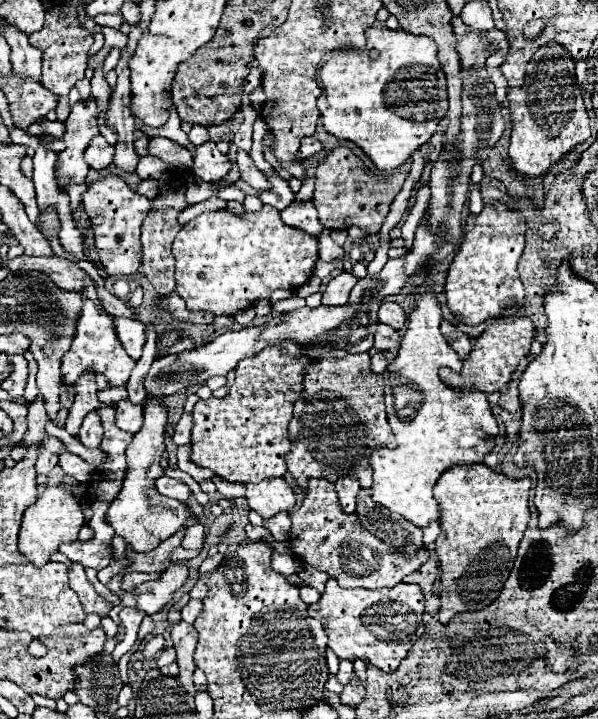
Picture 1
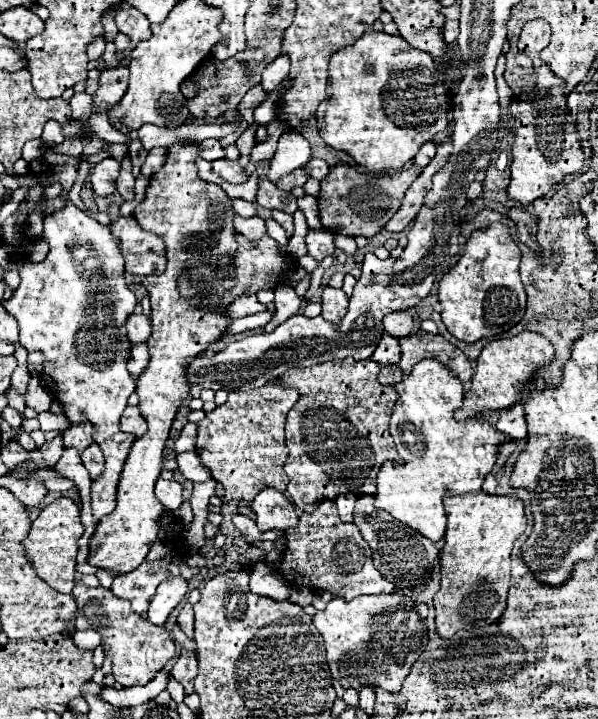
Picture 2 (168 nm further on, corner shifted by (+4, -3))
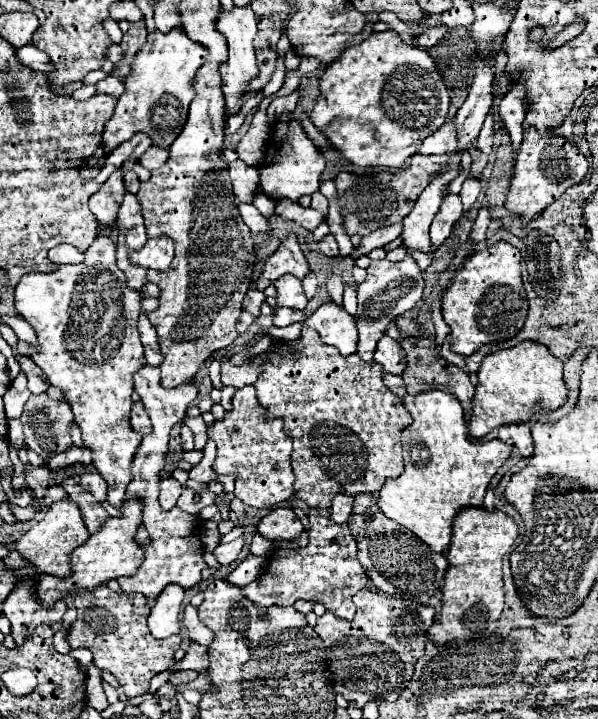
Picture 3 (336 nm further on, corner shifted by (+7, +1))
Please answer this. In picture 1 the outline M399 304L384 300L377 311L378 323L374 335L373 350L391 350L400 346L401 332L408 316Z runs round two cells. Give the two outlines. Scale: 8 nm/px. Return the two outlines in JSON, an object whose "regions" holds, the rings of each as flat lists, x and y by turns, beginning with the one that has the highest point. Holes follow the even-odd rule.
{"regions":[[[384,300,377,311,378,321,388,324,391,328,395,328,395,330,403,331,408,319,408,316,405,314,406,312,403,310,396,302]],[[378,321,374,335,375,341,373,350,397,350,400,346,401,332,401,330,395,330,395,328,391,328,388,324,383,324,383,322]]]}

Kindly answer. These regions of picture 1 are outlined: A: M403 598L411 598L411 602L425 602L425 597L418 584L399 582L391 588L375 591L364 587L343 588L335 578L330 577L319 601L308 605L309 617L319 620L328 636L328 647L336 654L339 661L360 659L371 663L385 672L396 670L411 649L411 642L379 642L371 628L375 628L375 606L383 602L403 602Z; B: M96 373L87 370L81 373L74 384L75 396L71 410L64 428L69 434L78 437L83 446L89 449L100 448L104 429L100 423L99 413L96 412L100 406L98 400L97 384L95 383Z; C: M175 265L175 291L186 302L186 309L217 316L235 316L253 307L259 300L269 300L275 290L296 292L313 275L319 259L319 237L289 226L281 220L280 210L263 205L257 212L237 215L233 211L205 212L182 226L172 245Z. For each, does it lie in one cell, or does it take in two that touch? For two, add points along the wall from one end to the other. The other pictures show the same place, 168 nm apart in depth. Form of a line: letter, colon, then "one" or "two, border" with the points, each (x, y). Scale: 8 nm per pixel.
A: one
B: two, border (95, 410), (92, 409), (82, 419), (77, 433), (78, 436)
C: one

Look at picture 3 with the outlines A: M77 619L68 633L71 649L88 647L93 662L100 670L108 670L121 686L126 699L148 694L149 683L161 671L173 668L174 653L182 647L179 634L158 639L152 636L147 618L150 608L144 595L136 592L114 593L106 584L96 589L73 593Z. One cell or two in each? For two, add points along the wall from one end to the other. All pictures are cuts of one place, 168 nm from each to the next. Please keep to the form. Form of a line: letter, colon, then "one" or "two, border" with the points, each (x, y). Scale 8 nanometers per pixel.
A: one

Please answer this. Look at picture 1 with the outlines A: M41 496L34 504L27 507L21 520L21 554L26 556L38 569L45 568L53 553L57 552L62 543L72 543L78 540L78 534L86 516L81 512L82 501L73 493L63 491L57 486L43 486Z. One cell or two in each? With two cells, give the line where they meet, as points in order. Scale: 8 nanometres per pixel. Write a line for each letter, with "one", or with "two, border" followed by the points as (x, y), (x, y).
A: one

